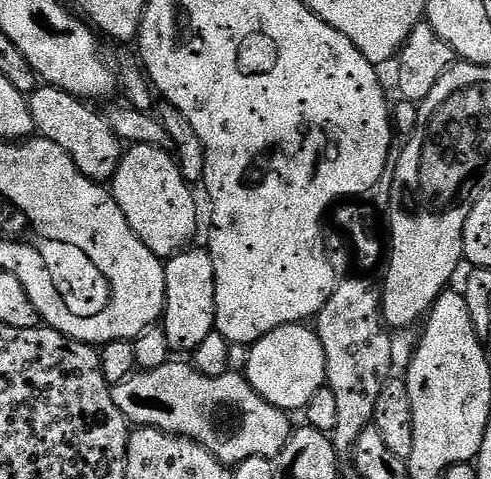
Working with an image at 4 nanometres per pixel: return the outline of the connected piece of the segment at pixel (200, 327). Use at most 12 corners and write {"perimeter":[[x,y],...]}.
{"perimeter":[[206,248],[165,265],[161,328],[172,354],[215,332],[215,276]]}

